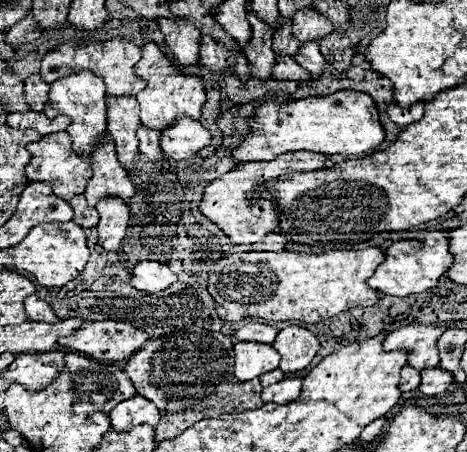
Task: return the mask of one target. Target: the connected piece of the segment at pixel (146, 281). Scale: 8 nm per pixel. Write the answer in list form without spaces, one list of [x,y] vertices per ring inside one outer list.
[[[143,260],[133,268],[131,284],[141,292],[163,292],[167,290],[177,276],[165,262],[151,262]]]

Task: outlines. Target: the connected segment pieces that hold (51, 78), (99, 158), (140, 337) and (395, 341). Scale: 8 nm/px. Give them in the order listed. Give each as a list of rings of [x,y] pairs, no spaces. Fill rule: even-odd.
[[[115,38],[109,42],[101,42],[101,44],[89,44],[89,46],[71,46],[71,44],[61,44],[59,48],[51,50],[41,64],[41,78],[47,84],[53,84],[59,78],[71,76],[75,72],[85,72],[91,70],[93,74],[101,76],[107,84],[107,96],[137,96],[145,84],[143,80],[139,80],[133,72],[133,66],[139,62],[141,58],[141,48],[137,44],[133,44],[129,38]]]
[[[107,136],[107,140],[95,150],[95,156],[91,158],[93,176],[87,180],[87,188],[83,192],[89,208],[95,208],[95,204],[105,198],[119,198],[123,202],[131,202],[131,198],[135,196],[135,188],[127,172],[119,164],[115,146],[109,138],[111,136]]]
[[[103,320],[91,322],[79,328],[69,338],[59,340],[65,350],[81,352],[97,362],[121,362],[129,360],[149,336],[129,322]]]
[[[411,324],[403,326],[399,330],[387,332],[383,340],[383,350],[407,350],[407,362],[409,366],[417,370],[427,370],[439,366],[439,350],[435,346],[439,334],[445,328],[437,326],[421,326],[421,324]]]

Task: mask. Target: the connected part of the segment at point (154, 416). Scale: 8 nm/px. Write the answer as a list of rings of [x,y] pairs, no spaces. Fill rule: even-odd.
[[[131,396],[123,402],[119,402],[113,412],[109,414],[111,418],[111,428],[121,432],[121,430],[129,430],[137,424],[151,424],[157,426],[159,422],[159,412],[157,406],[153,402],[149,402],[143,396]]]

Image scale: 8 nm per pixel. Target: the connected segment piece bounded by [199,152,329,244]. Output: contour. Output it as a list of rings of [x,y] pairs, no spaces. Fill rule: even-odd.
[[[287,152],[271,162],[243,162],[235,170],[207,184],[199,210],[211,222],[215,222],[233,244],[253,244],[263,240],[267,234],[279,230],[279,206],[267,198],[261,198],[261,190],[267,182],[279,178],[281,174],[295,170],[321,170],[329,156],[321,152]]]

